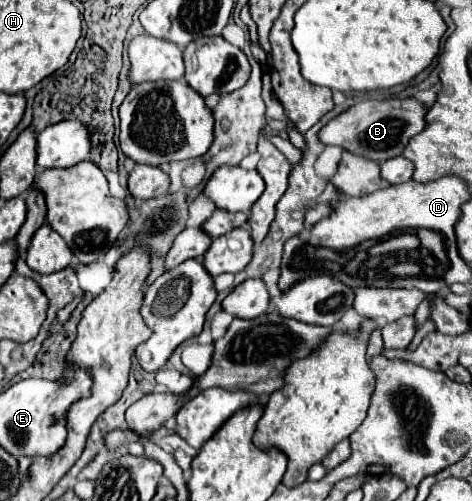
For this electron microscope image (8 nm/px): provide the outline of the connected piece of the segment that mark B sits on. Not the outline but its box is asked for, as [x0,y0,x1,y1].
[319,97,427,163]

